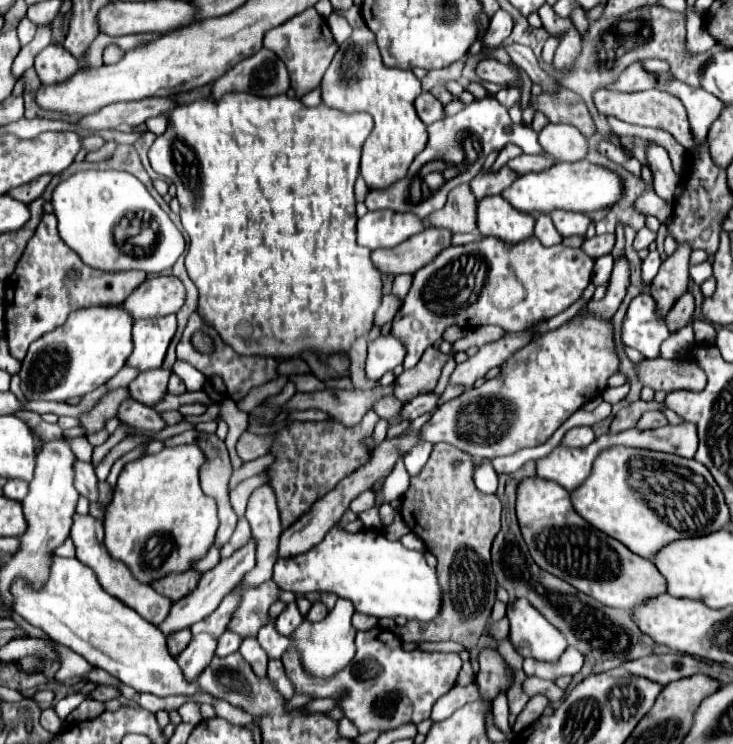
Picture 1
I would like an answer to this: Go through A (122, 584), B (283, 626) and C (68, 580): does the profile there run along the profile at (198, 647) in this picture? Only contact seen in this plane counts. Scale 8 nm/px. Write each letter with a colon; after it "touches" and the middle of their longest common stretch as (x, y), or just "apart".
A: apart
B: apart
C: touches (183, 674)

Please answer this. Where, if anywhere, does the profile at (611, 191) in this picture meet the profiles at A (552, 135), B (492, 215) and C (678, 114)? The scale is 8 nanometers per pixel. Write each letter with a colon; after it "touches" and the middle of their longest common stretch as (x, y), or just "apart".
A: touches (570, 161)
B: touches (516, 207)
C: apart

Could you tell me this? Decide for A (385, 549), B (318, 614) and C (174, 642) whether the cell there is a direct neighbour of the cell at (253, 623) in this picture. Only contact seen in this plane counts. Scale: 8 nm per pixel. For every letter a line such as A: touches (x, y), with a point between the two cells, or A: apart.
A: touches (276, 583)
B: apart
C: apart

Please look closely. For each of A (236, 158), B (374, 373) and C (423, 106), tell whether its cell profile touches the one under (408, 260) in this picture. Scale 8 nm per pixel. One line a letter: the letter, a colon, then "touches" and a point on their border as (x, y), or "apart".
A: touches (374, 264)
B: apart
C: apart

